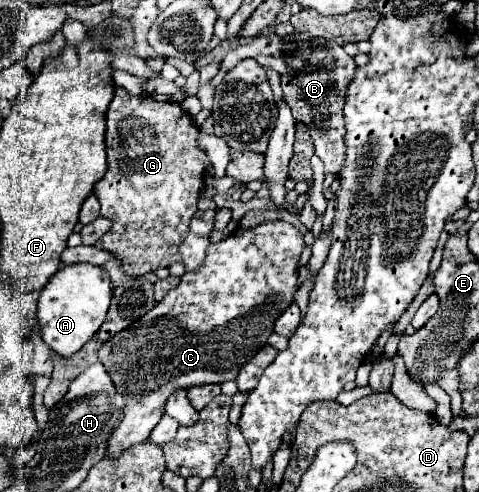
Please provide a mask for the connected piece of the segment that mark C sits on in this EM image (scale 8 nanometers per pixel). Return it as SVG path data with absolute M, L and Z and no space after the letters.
M272 221L252 229L238 227L220 243L210 243L206 261L200 269L196 269L196 273L184 273L180 285L172 289L154 309L150 309L144 317L102 345L98 359L108 369L118 393L126 397L124 419L108 439L106 453L110 459L118 459L124 449L148 441L150 431L156 427L164 413L166 399L176 389L190 389L194 385L224 383L236 379L242 365L266 345L266 339L274 331L274 321L294 301L292 297L296 293L298 281L296 269L302 249L304 235L290 223Z

